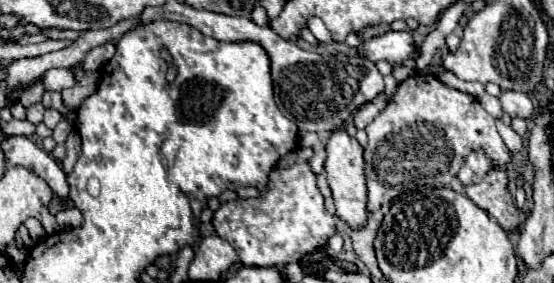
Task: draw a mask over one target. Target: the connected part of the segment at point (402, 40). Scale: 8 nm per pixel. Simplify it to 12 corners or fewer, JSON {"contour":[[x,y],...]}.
{"contour":[[390,30],[364,42],[372,62],[400,64],[418,58],[410,30]]}

